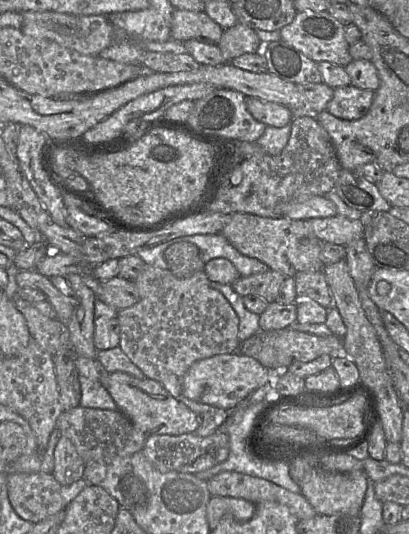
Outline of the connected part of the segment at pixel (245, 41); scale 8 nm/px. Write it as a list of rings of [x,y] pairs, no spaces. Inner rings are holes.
[[[236,23],[232,27],[224,30],[222,37],[218,43],[218,47],[222,53],[225,61],[227,63],[230,63],[230,61],[233,58],[238,57],[238,56],[245,54],[245,53],[261,53],[261,48],[263,47],[264,43],[269,43],[269,42],[261,41],[254,29],[252,29],[251,27],[249,27],[243,23]]]

